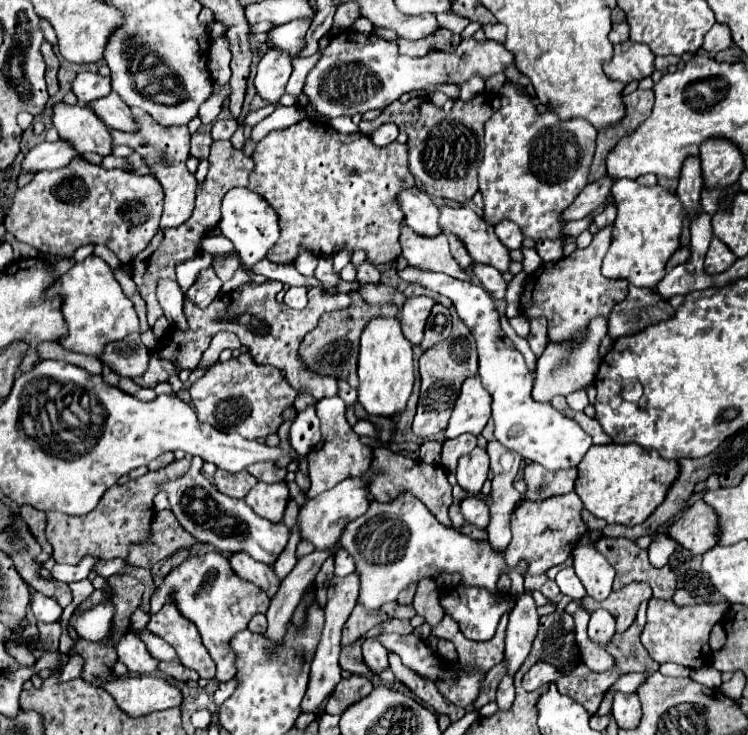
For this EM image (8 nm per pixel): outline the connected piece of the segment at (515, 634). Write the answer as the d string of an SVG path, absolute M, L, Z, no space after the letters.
M528 592L522 594L510 612L510 622L506 628L506 648L502 660L506 664L506 674L514 676L530 654L530 646L538 630L538 618L540 616L532 596Z

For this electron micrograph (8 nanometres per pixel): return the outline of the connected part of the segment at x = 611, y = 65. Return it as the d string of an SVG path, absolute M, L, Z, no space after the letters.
M622 42L614 46L614 58L604 66L608 78L620 80L624 84L632 80L642 80L654 72L654 54L646 44Z

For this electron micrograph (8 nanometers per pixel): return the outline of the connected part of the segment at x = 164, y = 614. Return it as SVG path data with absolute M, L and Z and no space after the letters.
M164 604L162 610L156 614L150 612L150 622L146 628L152 634L166 640L170 646L174 646L174 650L180 656L180 662L186 668L196 670L200 678L206 678L206 680L214 678L216 666L210 654L206 652L204 644L200 642L198 630L194 628L194 624L190 624L190 620L180 616L174 604Z

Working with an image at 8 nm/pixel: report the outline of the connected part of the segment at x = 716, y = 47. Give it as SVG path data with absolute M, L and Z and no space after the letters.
M716 22L710 32L704 36L704 50L708 52L720 52L732 46L732 36L730 36L730 28L726 24Z

